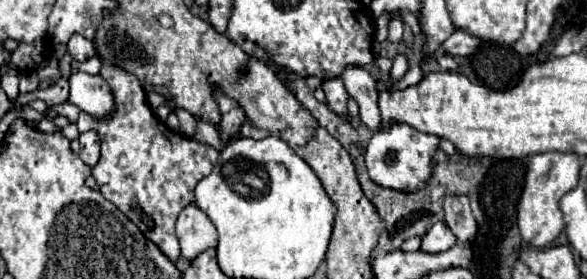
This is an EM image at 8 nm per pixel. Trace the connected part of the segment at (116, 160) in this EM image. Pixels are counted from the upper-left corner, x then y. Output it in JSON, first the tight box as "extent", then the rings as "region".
{"extent":[77,64,219,262],"region":[[[103,64],[101,76],[111,86],[115,110],[107,114],[107,118],[91,118],[91,114],[81,112],[77,120],[79,130],[95,130],[101,140],[101,158],[93,168],[97,188],[155,242],[171,262],[177,262],[181,258],[179,240],[175,236],[177,214],[195,200],[195,186],[211,174],[219,150],[169,130],[149,108],[147,94],[133,74]]]}

